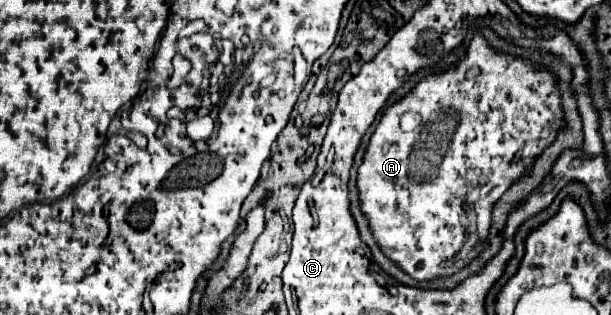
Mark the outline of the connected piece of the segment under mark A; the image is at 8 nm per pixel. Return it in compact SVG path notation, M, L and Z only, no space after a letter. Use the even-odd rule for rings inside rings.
M474 36L466 56L454 70L424 78L406 98L384 112L370 138L364 162L358 168L358 188L362 212L368 216L374 238L384 254L418 282L450 276L452 268L444 262L452 260L462 250L462 218L474 220L476 232L484 240L490 228L494 202L518 176L530 170L532 160L552 144L556 130L562 124L564 120L554 88L554 76L530 62L498 54L486 40ZM408 110L418 112L422 118L412 132L400 128L400 116Z

